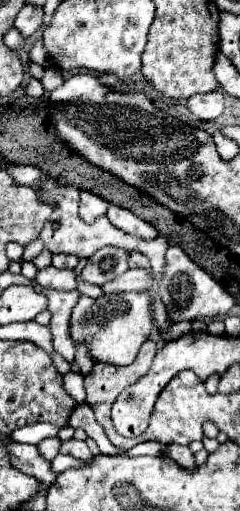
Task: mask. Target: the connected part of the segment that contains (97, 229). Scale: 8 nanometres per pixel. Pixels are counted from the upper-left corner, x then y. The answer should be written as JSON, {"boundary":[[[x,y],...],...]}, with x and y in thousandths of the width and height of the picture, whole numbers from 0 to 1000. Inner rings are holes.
{"boundary":[[[242,364],[225,372],[158,372],[158,391],[192,395],[225,407],[208,431],[192,434],[192,442],[167,458],[192,485],[217,497],[308,497],[325,505],[375,505],[400,489],[417,489],[433,481],[508,485],[508,450],[467,442],[442,423],[400,431],[392,438],[342,434],[342,427],[325,419],[325,380],[333,380],[333,372],[308,364]]]}

